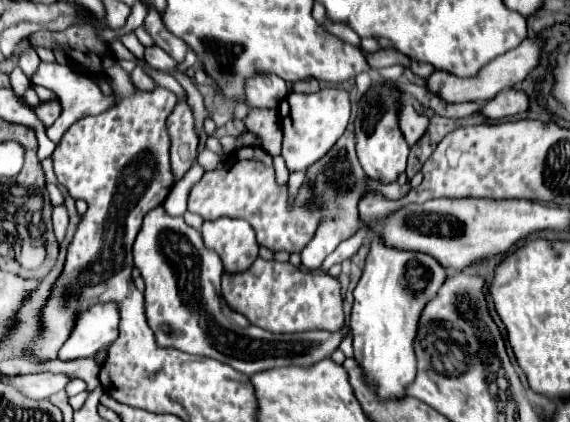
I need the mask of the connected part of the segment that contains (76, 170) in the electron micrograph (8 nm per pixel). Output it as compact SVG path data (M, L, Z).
M92 17L70 25L64 31L32 33L28 41L32 49L44 47L62 51L88 77L106 77L116 97L116 103L104 113L74 123L52 155L57 180L75 200L85 200L88 211L68 247L66 267L48 301L44 331L34 343L32 353L40 361L56 359L58 349L64 345L66 337L70 337L80 309L104 301L116 301L120 305L120 337L154 339L144 315L144 295L132 281L132 245L146 211L162 205L172 189L166 119L176 105L176 97L164 87L138 91L130 81L130 75L118 65L110 45L96 33Z

